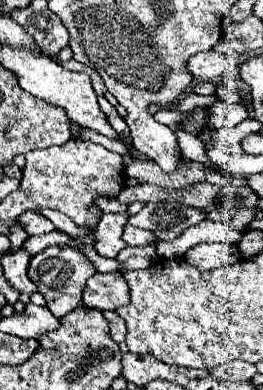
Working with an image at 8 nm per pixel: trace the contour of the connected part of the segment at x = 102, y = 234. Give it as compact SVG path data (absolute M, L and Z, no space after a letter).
M103 214L100 218L97 228L93 230L95 236L95 250L105 256L105 258L115 258L119 250L127 248L127 242L121 238L121 232L124 230L130 215L125 214Z

